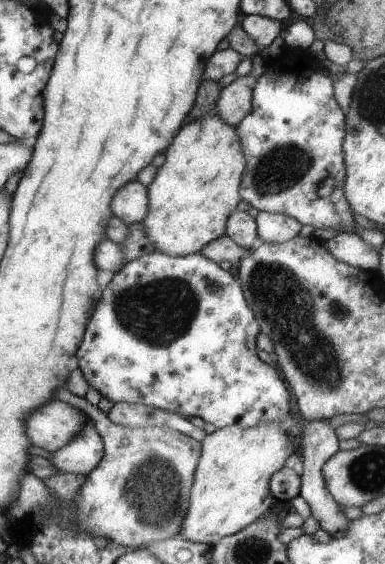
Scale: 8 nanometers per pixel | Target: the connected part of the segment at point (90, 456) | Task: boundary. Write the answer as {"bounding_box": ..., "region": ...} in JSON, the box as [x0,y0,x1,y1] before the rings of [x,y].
{"bounding_box":[50,413,103,476],"region":[[[86,413],[80,415],[84,421],[82,429],[66,445],[52,453],[50,463],[57,472],[88,476],[102,458],[103,444],[94,421]]]}

